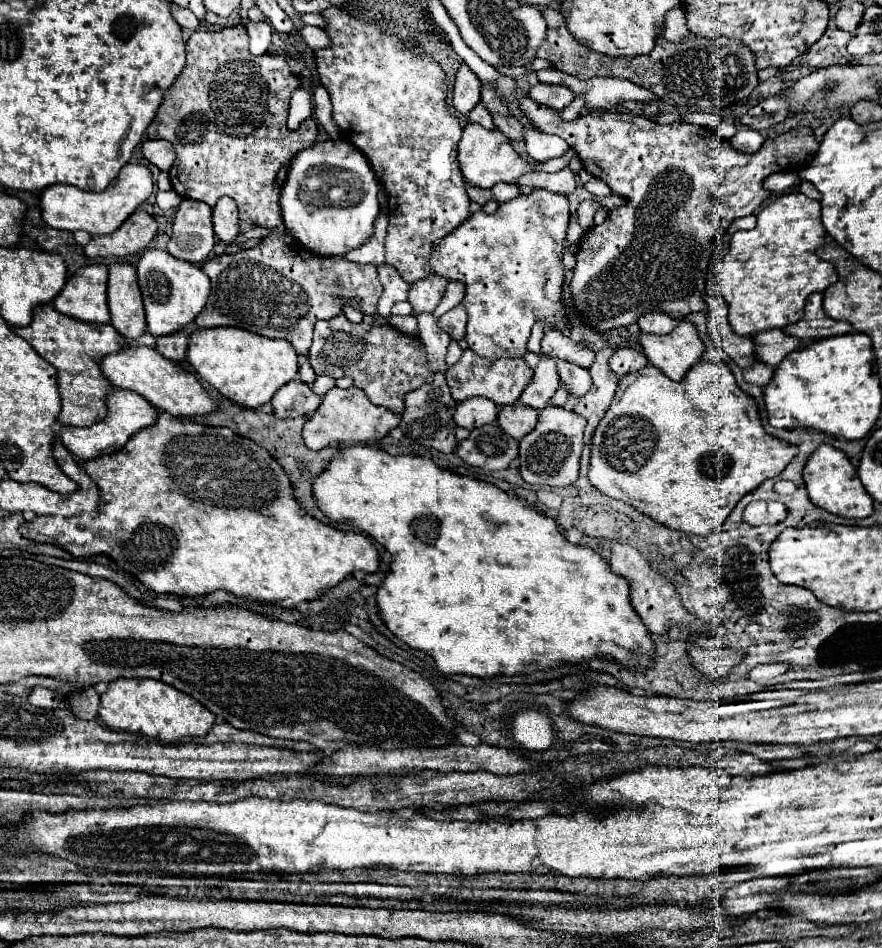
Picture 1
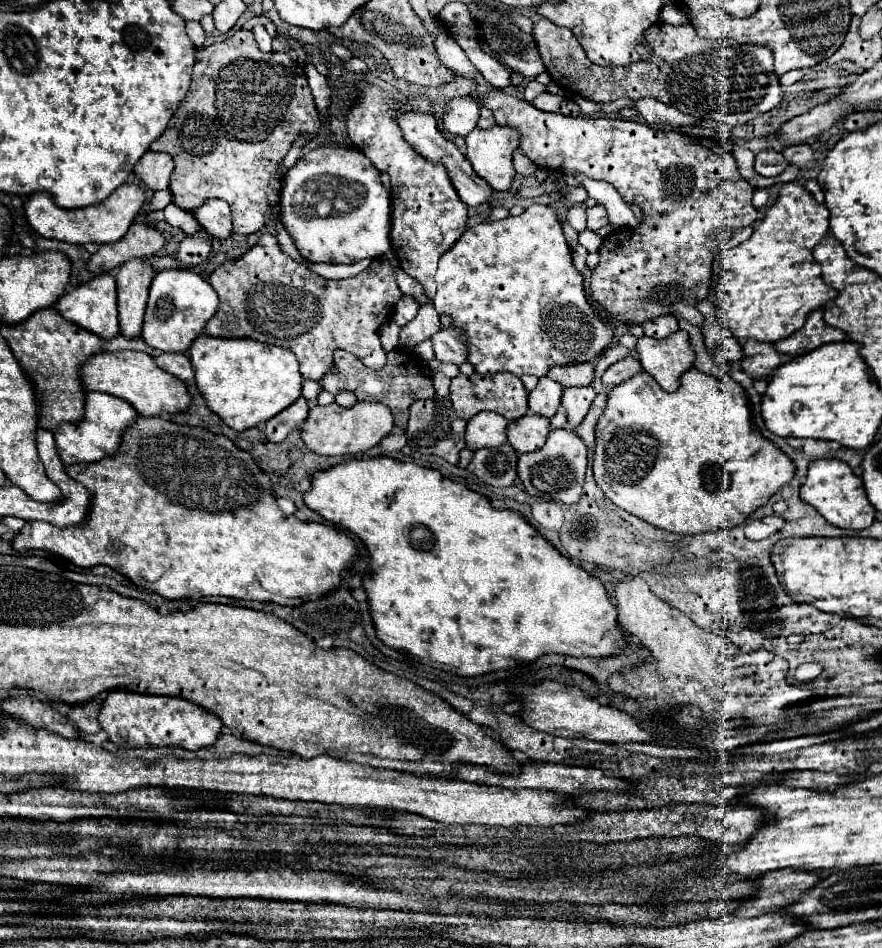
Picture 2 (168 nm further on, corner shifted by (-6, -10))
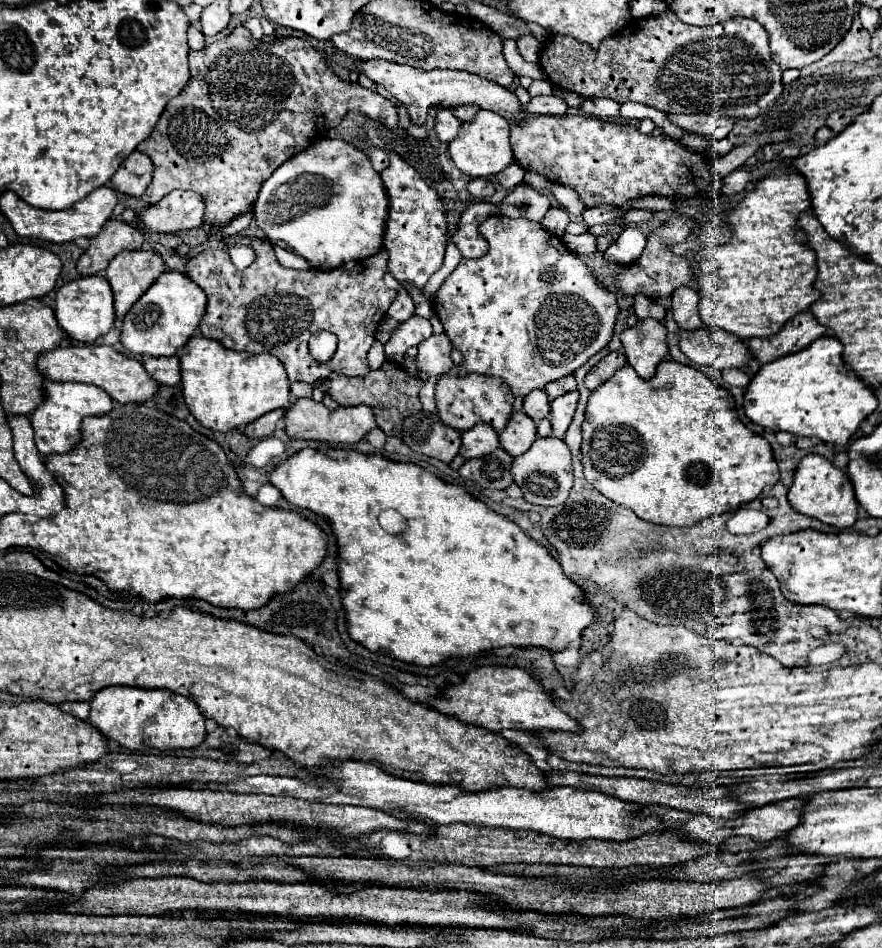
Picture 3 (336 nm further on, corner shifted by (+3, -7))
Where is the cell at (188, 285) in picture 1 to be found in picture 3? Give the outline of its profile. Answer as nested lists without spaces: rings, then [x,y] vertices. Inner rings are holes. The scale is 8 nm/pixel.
[[[164,272],[140,300],[130,308],[122,320],[120,342],[128,352],[146,356],[174,356],[198,330],[198,324],[206,312],[206,294],[200,286],[180,272]]]

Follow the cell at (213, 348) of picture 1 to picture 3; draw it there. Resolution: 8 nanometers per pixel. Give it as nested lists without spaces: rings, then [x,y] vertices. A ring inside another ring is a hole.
[[[192,336],[188,344],[178,350],[178,360],[186,406],[204,428],[228,432],[242,424],[250,424],[266,412],[290,406],[290,380],[282,362],[272,354],[254,356],[226,350],[210,338]]]

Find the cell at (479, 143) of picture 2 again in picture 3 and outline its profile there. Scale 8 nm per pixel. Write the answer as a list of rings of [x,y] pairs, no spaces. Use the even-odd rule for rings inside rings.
[[[480,110],[470,122],[460,124],[458,136],[450,142],[448,148],[454,164],[472,178],[490,178],[502,172],[506,166],[514,162],[514,154],[510,148],[510,122],[498,116],[496,112]]]

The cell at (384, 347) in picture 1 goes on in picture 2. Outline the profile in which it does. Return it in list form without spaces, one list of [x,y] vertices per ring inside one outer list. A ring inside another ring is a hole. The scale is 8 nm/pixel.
[[[393,349],[387,355],[387,363],[383,369],[375,371],[375,369],[367,369],[359,357],[355,357],[353,353],[347,351],[337,351],[333,353],[333,369],[329,373],[325,373],[325,377],[321,379],[321,387],[333,395],[337,395],[339,391],[353,391],[357,395],[359,401],[379,401],[383,405],[387,405],[395,417],[395,425],[405,429],[407,427],[407,419],[409,419],[409,405],[415,399],[433,399],[435,391],[433,391],[433,381],[431,377],[427,377],[421,361],[417,357],[413,357],[413,353],[405,351],[405,349]]]

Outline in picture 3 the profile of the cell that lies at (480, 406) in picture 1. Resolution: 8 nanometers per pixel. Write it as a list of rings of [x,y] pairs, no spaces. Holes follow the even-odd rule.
[[[476,424],[474,428],[470,428],[462,434],[460,454],[466,460],[482,458],[482,456],[494,452],[498,446],[500,446],[500,442],[498,442],[496,430],[492,426],[486,426],[486,424]]]

